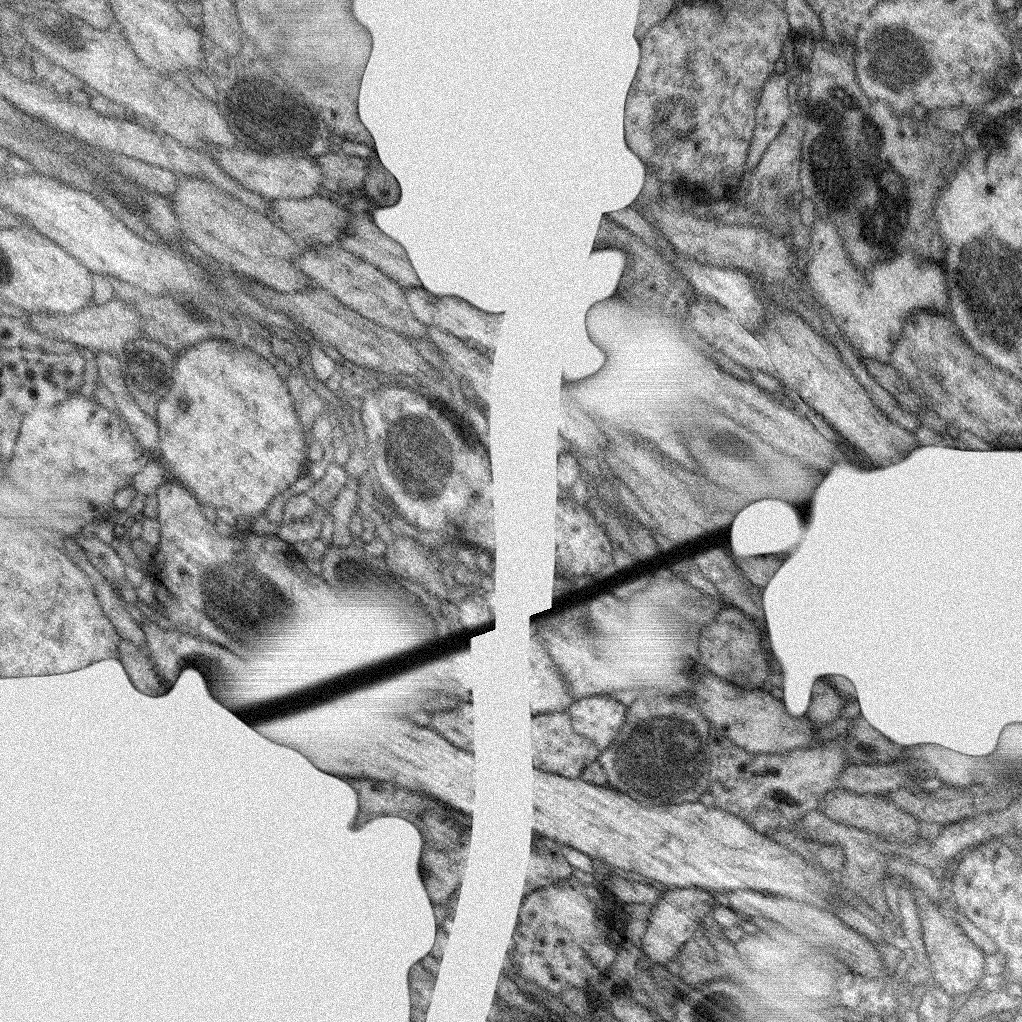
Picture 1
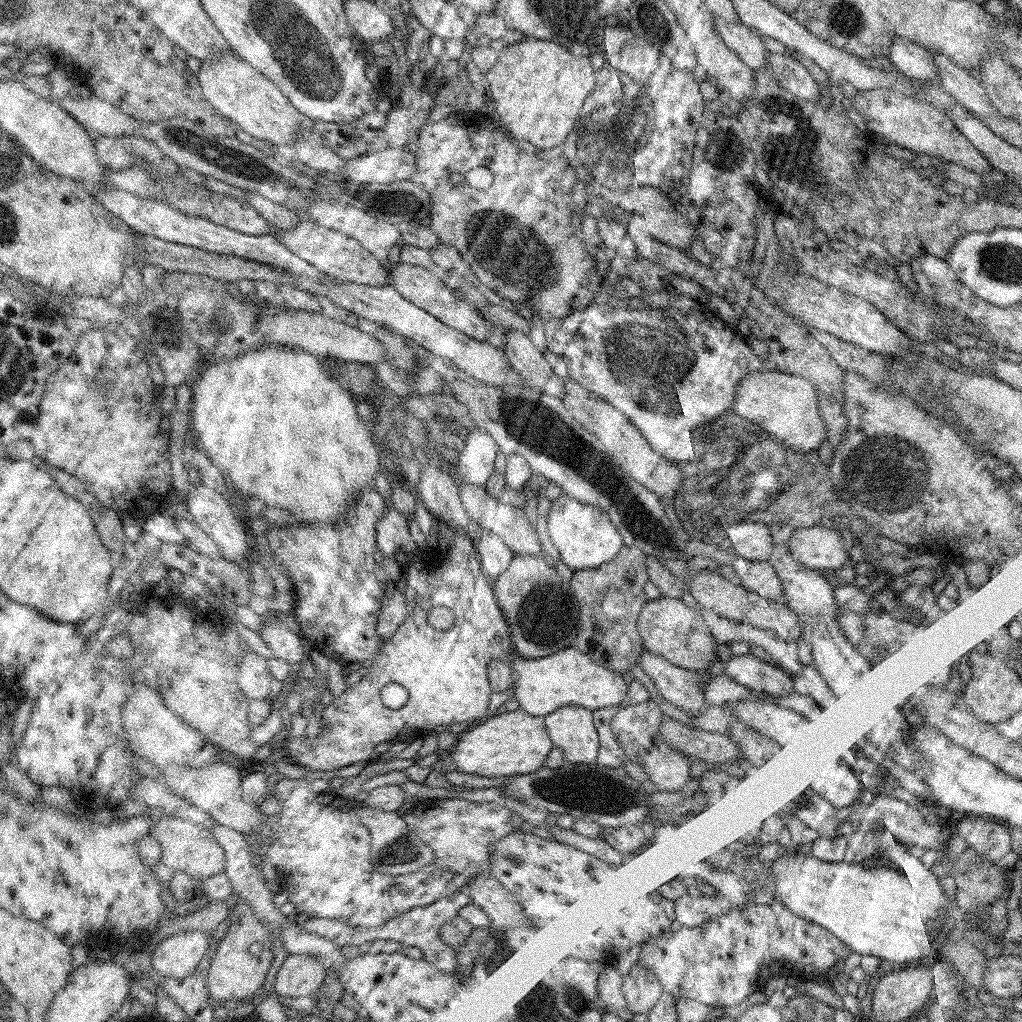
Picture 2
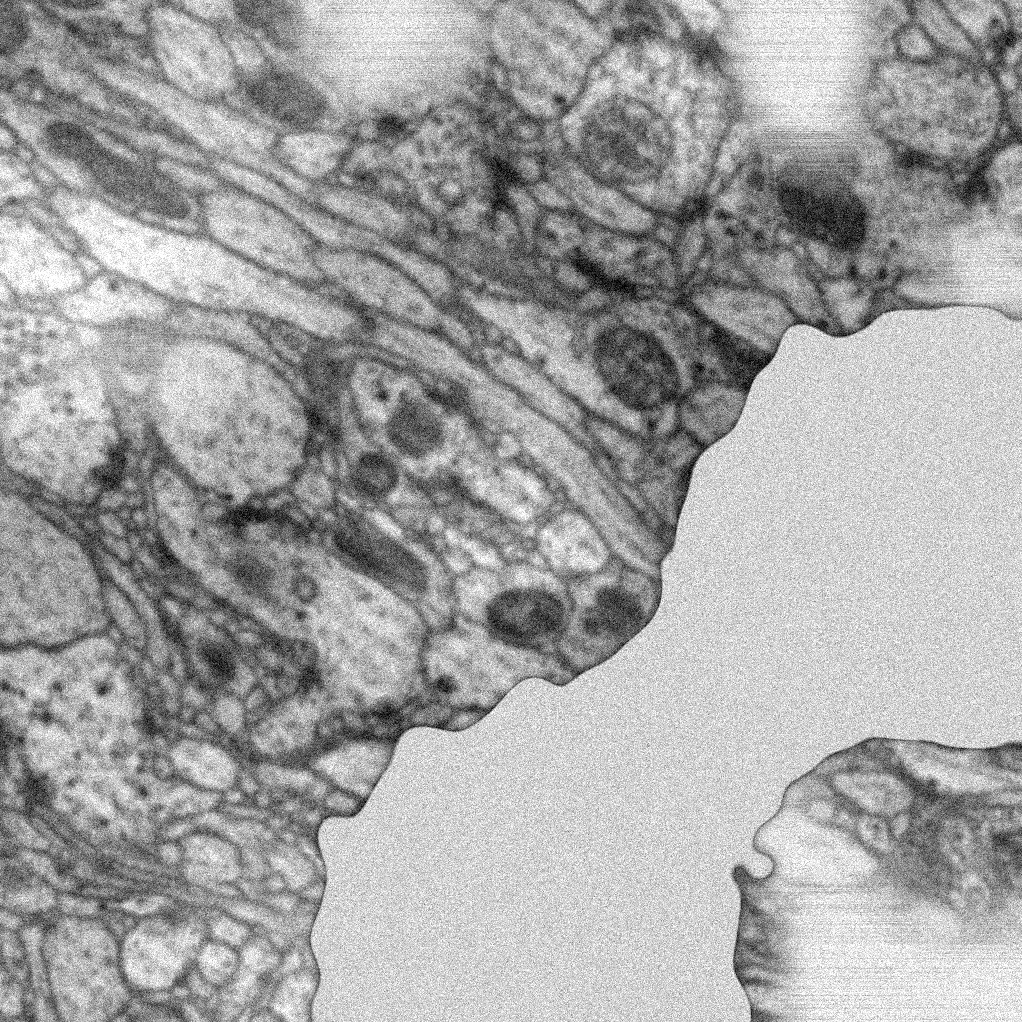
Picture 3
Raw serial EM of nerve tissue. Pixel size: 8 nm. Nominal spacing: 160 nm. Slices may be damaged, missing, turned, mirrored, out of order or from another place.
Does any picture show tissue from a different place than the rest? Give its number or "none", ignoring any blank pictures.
none

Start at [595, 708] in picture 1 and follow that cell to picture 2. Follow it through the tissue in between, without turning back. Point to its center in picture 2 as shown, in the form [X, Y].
[573, 729]

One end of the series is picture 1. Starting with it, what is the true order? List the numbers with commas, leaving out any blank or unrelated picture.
1, 3, 2

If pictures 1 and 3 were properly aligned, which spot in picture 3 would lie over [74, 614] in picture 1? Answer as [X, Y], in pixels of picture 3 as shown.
[70, 583]

